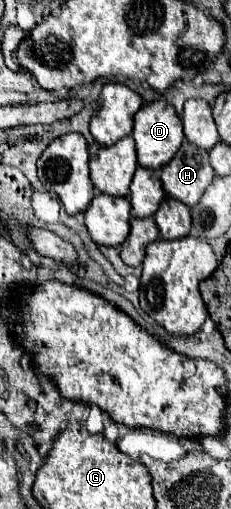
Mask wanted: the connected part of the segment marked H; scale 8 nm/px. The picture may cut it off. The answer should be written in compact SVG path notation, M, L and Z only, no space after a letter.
M184 140L176 156L162 168L160 180L166 194L182 200L190 208L196 206L208 184L212 184L214 180L208 152Z

